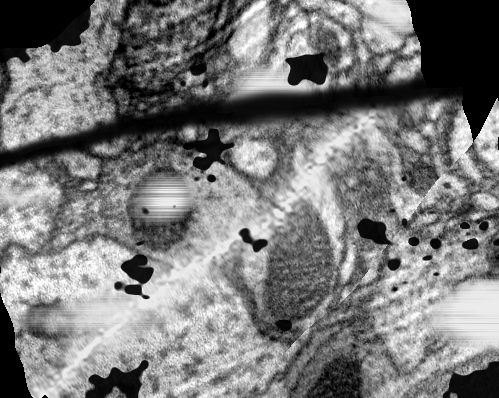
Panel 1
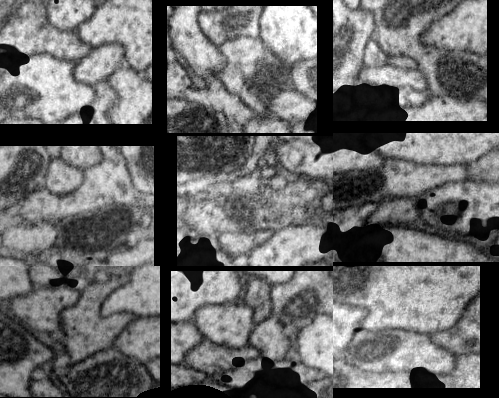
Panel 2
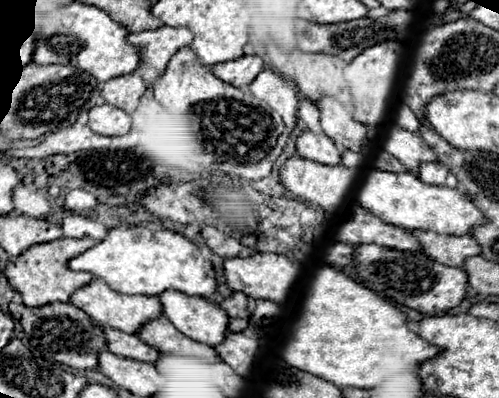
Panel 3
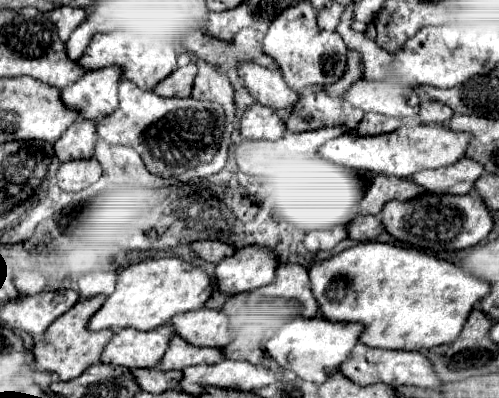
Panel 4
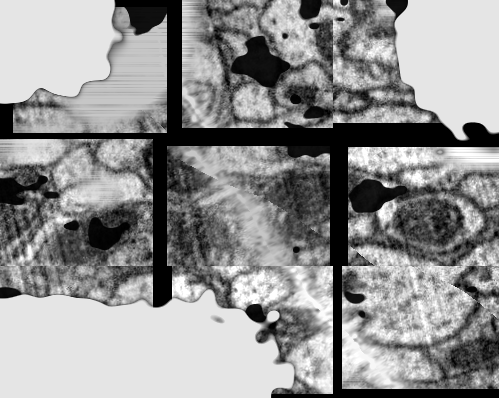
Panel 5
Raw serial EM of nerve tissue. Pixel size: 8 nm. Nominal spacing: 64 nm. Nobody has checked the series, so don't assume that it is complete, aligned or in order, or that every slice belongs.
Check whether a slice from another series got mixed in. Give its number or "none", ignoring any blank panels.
1

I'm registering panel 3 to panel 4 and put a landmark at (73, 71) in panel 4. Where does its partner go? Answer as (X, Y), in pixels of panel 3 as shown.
(138, 22)

